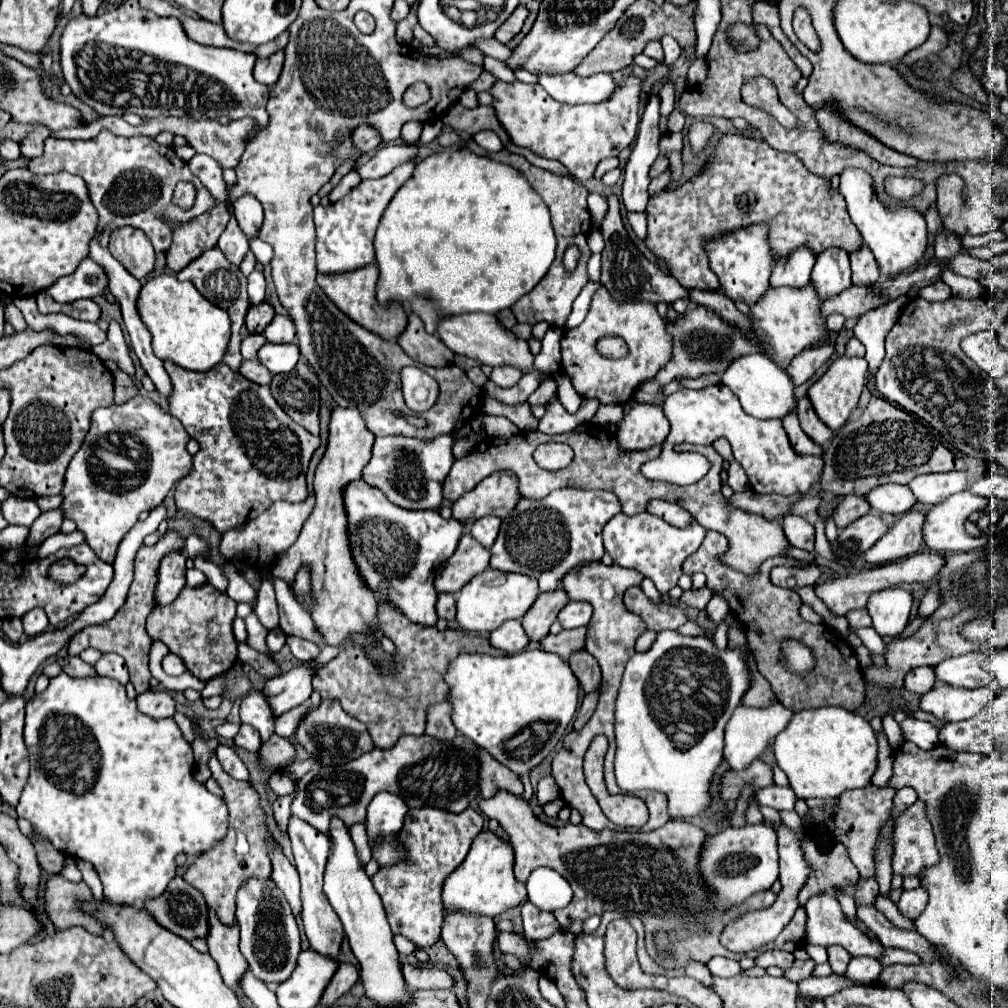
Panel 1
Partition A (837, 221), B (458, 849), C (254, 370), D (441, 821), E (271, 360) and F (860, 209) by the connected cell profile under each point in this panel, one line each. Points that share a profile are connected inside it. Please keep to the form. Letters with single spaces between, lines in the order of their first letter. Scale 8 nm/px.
A
B D
C
E
F

